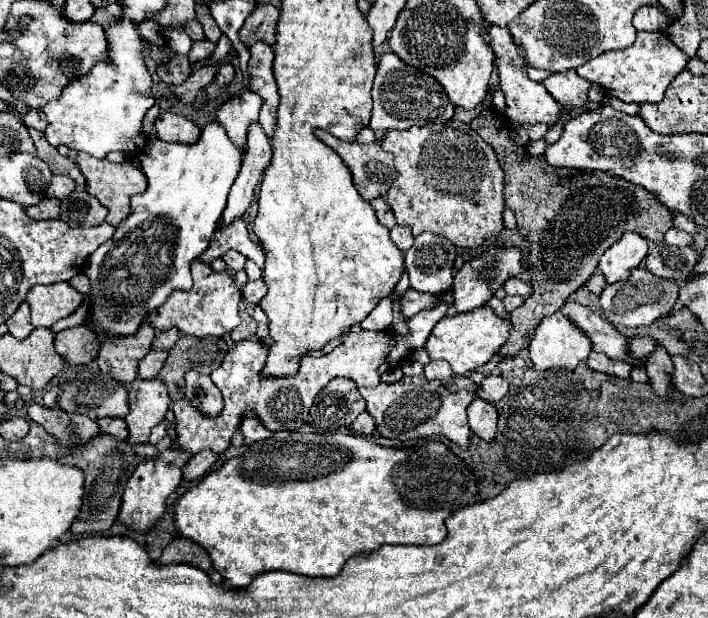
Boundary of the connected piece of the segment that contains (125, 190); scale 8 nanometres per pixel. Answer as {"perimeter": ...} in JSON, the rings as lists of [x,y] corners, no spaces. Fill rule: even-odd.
{"perimeter":[[[79,152],[77,154],[77,166],[81,170],[81,174],[85,176],[85,184],[87,184],[87,192],[91,196],[95,196],[107,210],[107,222],[111,226],[117,226],[121,220],[125,220],[131,212],[129,208],[129,198],[133,194],[143,194],[145,188],[147,188],[147,178],[143,176],[143,170],[137,168],[135,164],[129,164],[129,162],[123,162],[123,164],[113,164],[109,160],[97,160],[93,156],[87,156],[85,152]]]}

